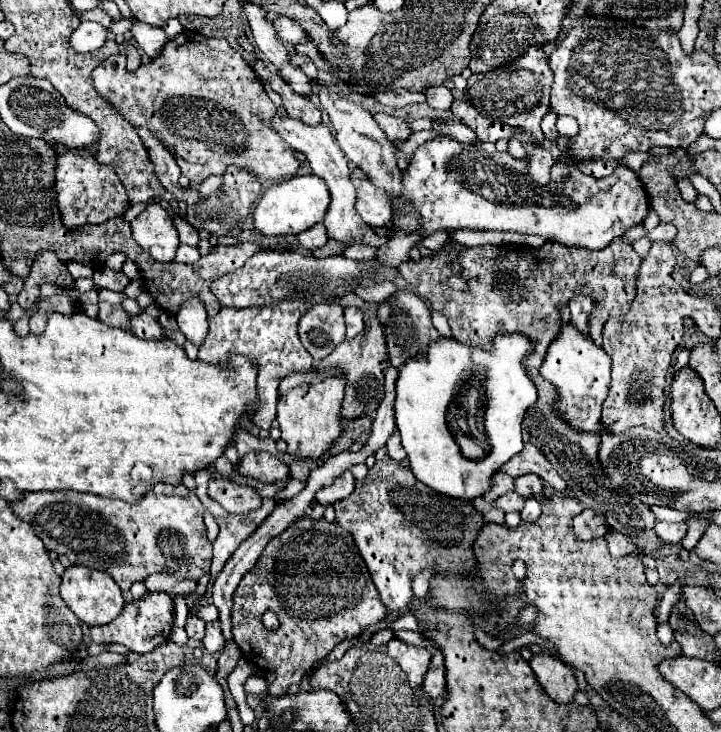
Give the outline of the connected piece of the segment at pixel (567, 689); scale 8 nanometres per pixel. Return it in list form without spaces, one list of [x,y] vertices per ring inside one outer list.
[[[535,654],[531,658],[531,668],[539,680],[539,684],[545,688],[545,692],[559,704],[569,704],[575,698],[575,692],[579,690],[573,670],[561,662],[559,658],[551,654]]]

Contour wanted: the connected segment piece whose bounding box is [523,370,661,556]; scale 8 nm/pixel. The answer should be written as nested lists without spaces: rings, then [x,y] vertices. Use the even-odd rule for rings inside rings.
[[[527,370],[527,376],[537,386],[539,398],[533,406],[529,406],[529,410],[525,414],[523,442],[531,442],[549,458],[549,462],[555,466],[559,476],[567,482],[569,494],[573,498],[577,498],[583,504],[583,508],[591,508],[591,510],[603,514],[607,524],[613,530],[627,534],[643,554],[653,556],[661,546],[661,540],[653,532],[655,514],[641,500],[625,494],[625,490],[621,490],[621,486],[613,486],[609,474],[605,474],[605,470],[597,458],[599,446],[601,446],[601,436],[599,434],[581,434],[581,430],[573,430],[571,426],[565,426],[565,422],[561,422],[561,416],[557,414],[557,410],[553,410],[553,402],[557,402],[557,390],[553,390],[551,382],[545,382],[545,378],[541,378],[541,374],[533,372],[533,370]]]

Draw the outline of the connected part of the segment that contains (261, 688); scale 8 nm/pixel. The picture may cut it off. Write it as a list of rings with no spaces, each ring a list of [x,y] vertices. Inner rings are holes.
[[[251,676],[247,682],[245,682],[245,692],[247,694],[261,694],[269,688],[269,682],[261,676]]]

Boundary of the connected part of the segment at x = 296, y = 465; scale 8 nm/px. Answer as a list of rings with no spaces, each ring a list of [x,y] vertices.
[[[298,458],[290,465],[292,479],[306,481],[311,472],[311,468],[307,460]]]

